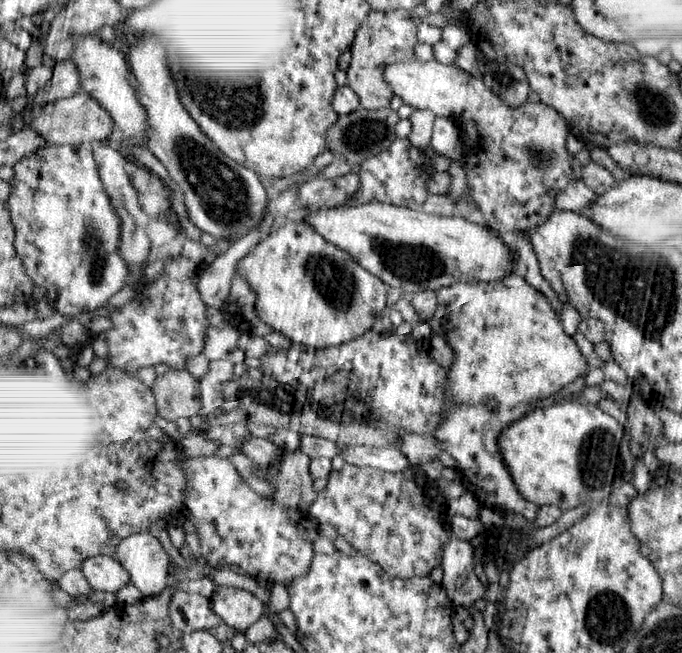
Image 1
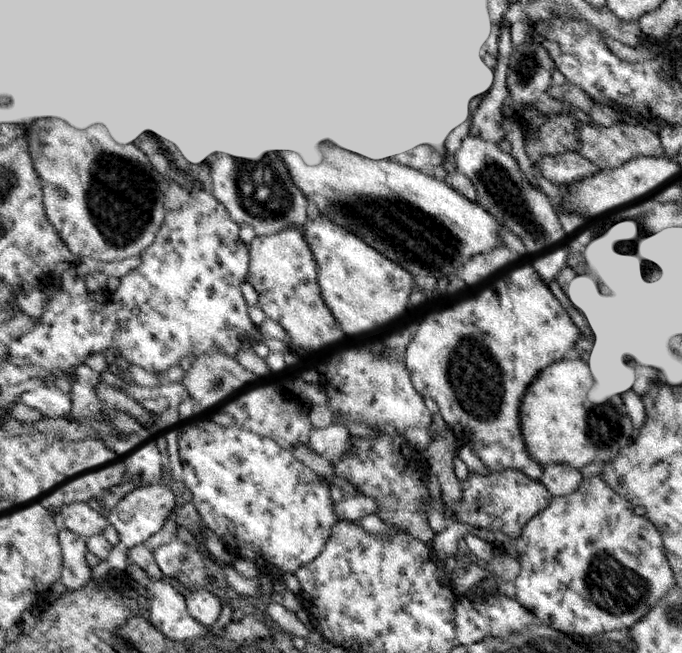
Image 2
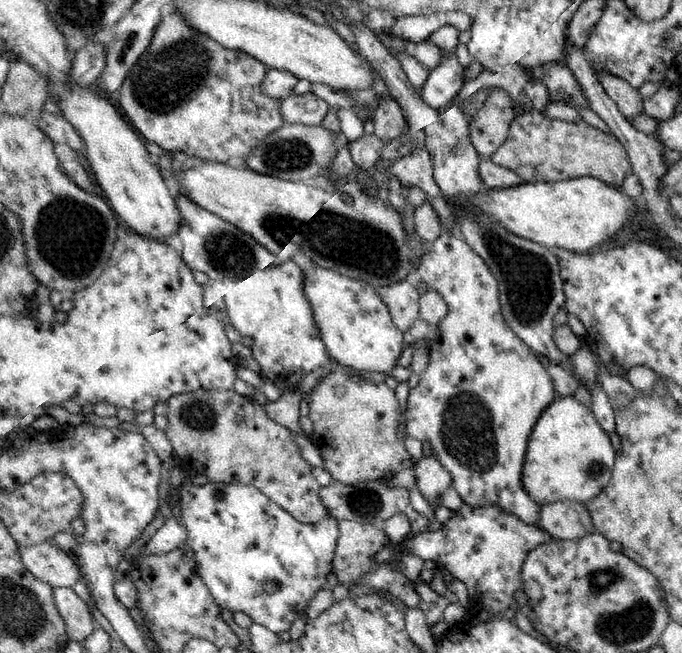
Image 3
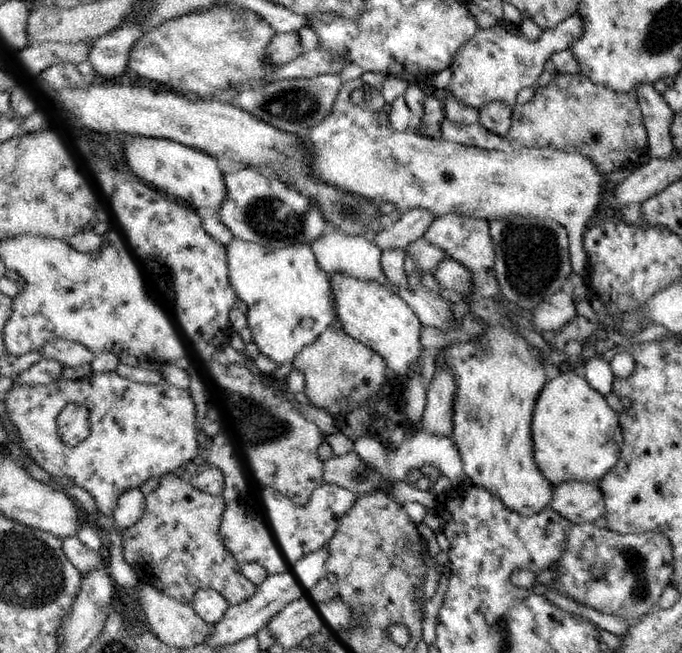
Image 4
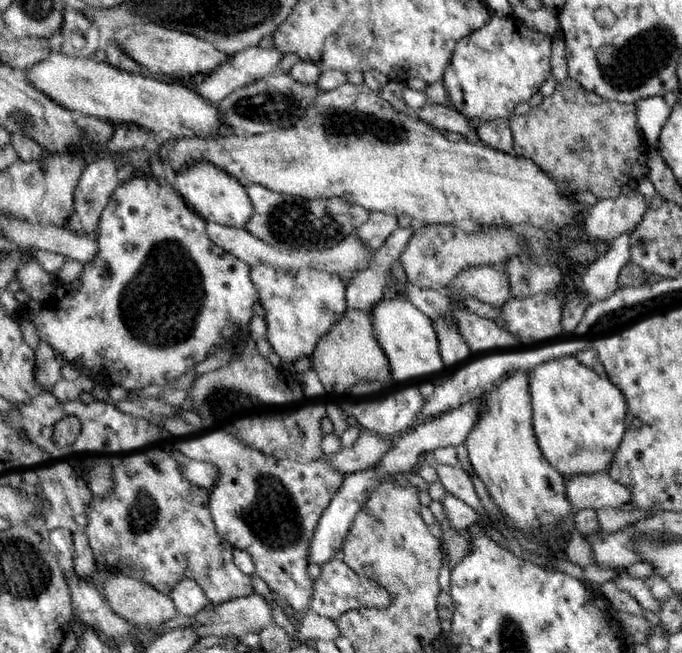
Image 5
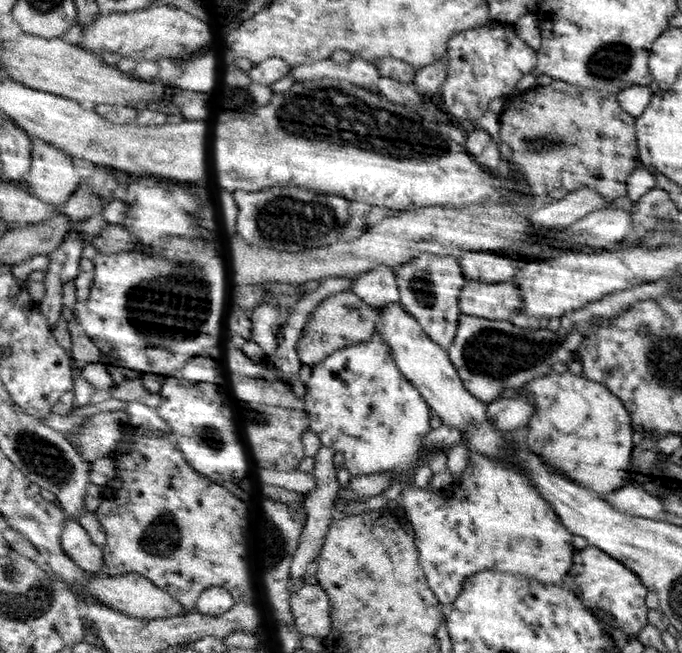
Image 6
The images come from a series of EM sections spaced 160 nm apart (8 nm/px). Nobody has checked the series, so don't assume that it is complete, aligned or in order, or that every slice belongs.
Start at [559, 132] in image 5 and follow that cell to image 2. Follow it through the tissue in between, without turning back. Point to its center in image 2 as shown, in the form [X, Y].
[610, 147]

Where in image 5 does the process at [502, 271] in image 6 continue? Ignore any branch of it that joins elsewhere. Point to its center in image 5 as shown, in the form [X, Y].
[492, 286]

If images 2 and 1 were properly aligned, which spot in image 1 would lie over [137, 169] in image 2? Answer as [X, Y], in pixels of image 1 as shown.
[108, 200]

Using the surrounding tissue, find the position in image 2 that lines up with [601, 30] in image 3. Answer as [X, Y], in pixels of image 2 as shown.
[630, 11]

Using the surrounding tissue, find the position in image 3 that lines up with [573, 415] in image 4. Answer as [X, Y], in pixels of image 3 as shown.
[567, 442]

